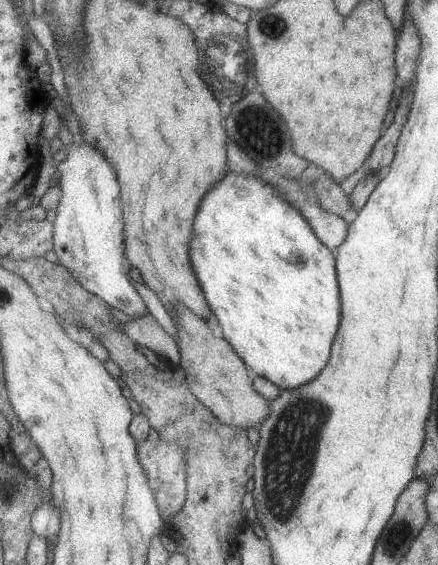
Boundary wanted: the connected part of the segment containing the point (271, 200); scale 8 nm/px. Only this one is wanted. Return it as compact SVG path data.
M229 173L219 185L207 193L203 199L203 205L197 213L195 221L195 235L191 241L191 261L205 292L207 301L214 315L218 318L223 336L235 348L235 351L246 361L246 364L255 374L262 375L276 383L282 390L293 389L300 385L308 384L321 373L321 365L325 367L331 357L333 339L337 335L339 323L341 323L341 295L338 279L337 255L335 251L328 249L327 245L315 233L314 227L304 216L304 213L286 195L263 176L253 174L235 175Z

